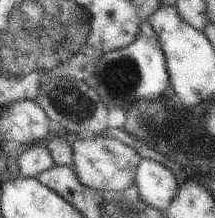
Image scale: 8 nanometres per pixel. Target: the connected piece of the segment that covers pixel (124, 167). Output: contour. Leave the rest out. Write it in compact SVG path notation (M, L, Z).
M74 137L73 138L73 168L78 180L88 188L100 191L122 192L135 184L138 165L141 157L135 149L124 145L118 139L106 137Z

